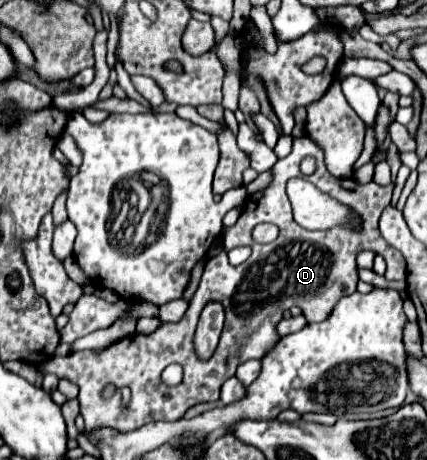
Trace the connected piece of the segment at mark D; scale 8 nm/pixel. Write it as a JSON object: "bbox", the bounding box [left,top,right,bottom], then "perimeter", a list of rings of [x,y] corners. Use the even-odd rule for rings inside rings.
{"bbox":[39,135,405,433],"perimeter":[[[305,135],[305,137],[301,137],[301,139],[293,139],[293,151],[285,157],[285,159],[279,159],[273,167],[271,167],[271,171],[273,171],[273,179],[271,179],[271,183],[263,189],[263,191],[259,191],[259,193],[253,193],[253,195],[249,195],[247,197],[247,201],[245,201],[245,205],[243,205],[243,211],[241,211],[241,217],[237,219],[237,223],[233,225],[233,227],[223,227],[223,231],[221,231],[221,243],[223,243],[223,251],[219,253],[219,255],[215,255],[215,257],[211,257],[209,261],[207,261],[207,265],[205,265],[205,271],[203,271],[203,277],[201,277],[201,283],[199,283],[199,287],[197,287],[197,291],[195,291],[195,295],[193,295],[193,299],[191,299],[191,303],[189,303],[189,309],[187,309],[187,313],[185,313],[185,317],[179,321],[179,323],[163,323],[163,327],[161,329],[157,329],[155,333],[151,333],[151,335],[131,335],[131,337],[125,337],[125,339],[121,339],[121,341],[117,341],[117,343],[113,343],[113,345],[109,345],[107,349],[103,349],[101,353],[95,353],[95,351],[79,351],[79,353],[71,353],[71,355],[67,355],[67,357],[53,357],[51,361],[45,361],[43,365],[39,365],[39,371],[41,373],[55,373],[59,379],[69,379],[69,381],[73,381],[73,383],[77,383],[79,385],[79,395],[77,395],[77,399],[79,399],[79,405],[81,405],[81,415],[83,415],[83,419],[85,419],[85,431],[87,433],[91,433],[91,431],[95,431],[95,429],[103,429],[103,427],[111,427],[111,429],[115,429],[115,431],[121,431],[121,433],[129,433],[129,431],[133,431],[133,429],[139,429],[139,427],[143,427],[143,425],[147,425],[149,421],[177,421],[177,419],[181,419],[183,415],[185,415],[185,411],[189,409],[189,407],[193,407],[193,405],[197,405],[197,403],[205,403],[205,401],[219,401],[219,391],[221,391],[221,385],[235,373],[235,369],[243,363],[243,361],[247,361],[247,359],[263,359],[265,355],[267,355],[267,351],[271,351],[273,347],[275,347],[275,343],[279,341],[279,335],[275,333],[275,325],[281,321],[281,317],[283,317],[283,311],[285,309],[291,309],[293,305],[299,305],[301,309],[303,309],[303,315],[307,317],[307,321],[323,321],[323,319],[327,319],[329,315],[331,315],[331,311],[333,311],[333,307],[337,305],[337,301],[341,299],[341,297],[345,297],[345,295],[351,295],[351,293],[355,293],[355,289],[357,289],[357,281],[359,281],[359,277],[357,277],[357,263],[355,263],[355,257],[357,257],[357,253],[359,251],[363,251],[363,249],[371,249],[373,253],[377,253],[377,255],[383,255],[383,259],[387,261],[387,279],[389,281],[401,281],[401,279],[405,279],[405,259],[403,259],[403,255],[399,255],[399,251],[395,251],[395,247],[391,247],[387,241],[383,241],[383,237],[381,237],[381,233],[379,233],[379,217],[381,217],[381,211],[387,207],[387,203],[391,203],[391,193],[393,193],[393,185],[387,185],[387,187],[381,187],[381,185],[377,185],[377,183],[367,183],[367,185],[361,185],[361,183],[357,183],[355,179],[333,179],[333,175],[327,175],[327,167],[325,167],[325,163],[323,163],[323,151],[321,151],[321,147],[309,137],[309,135]],[[305,155],[313,155],[315,159],[317,159],[317,171],[313,173],[313,175],[309,175],[309,177],[305,177],[305,175],[301,175],[301,171],[299,171],[299,163],[301,163],[301,159],[305,157]],[[291,177],[305,177],[305,179],[311,179],[311,183],[315,183],[315,187],[319,187],[323,193],[327,193],[327,195],[331,195],[333,199],[337,199],[339,203],[343,203],[343,205],[347,205],[347,207],[351,207],[351,211],[361,219],[361,227],[359,229],[355,229],[353,225],[337,225],[337,227],[331,227],[331,229],[327,229],[327,231],[309,231],[309,229],[303,229],[303,227],[299,227],[297,223],[295,223],[295,219],[293,219],[293,213],[291,213],[291,203],[289,203],[289,199],[287,199],[287,193],[285,193],[285,183],[291,179]],[[255,223],[275,223],[277,227],[279,227],[279,237],[273,241],[273,243],[269,243],[269,245],[261,245],[261,243],[255,243],[253,241],[253,237],[251,237],[251,231],[253,231],[253,227],[255,227]],[[239,245],[249,245],[251,249],[253,249],[253,253],[251,253],[251,257],[243,263],[243,265],[239,265],[239,267],[233,267],[229,261],[227,261],[227,253],[233,249],[233,247],[239,247]],[[209,301],[219,301],[223,307],[225,307],[225,327],[223,327],[223,333],[221,333],[221,341],[219,341],[219,345],[217,345],[217,349],[215,349],[215,353],[207,359],[207,361],[201,361],[199,357],[197,357],[197,353],[195,353],[195,347],[193,347],[193,337],[195,337],[195,327],[197,327],[197,321],[199,321],[199,315],[201,315],[201,311],[203,311],[203,307],[209,303]],[[171,363],[179,363],[181,367],[183,367],[183,379],[181,379],[181,383],[179,385],[175,385],[175,387],[167,387],[167,385],[163,385],[163,381],[161,381],[161,373],[163,373],[163,369],[167,367],[167,365],[171,365]],[[107,385],[113,385],[115,387],[115,393],[109,397],[109,399],[105,399],[103,397],[103,389],[107,387]],[[123,387],[129,387],[131,389],[131,403],[129,403],[129,407],[121,407],[121,391],[119,389],[123,389]]]}

